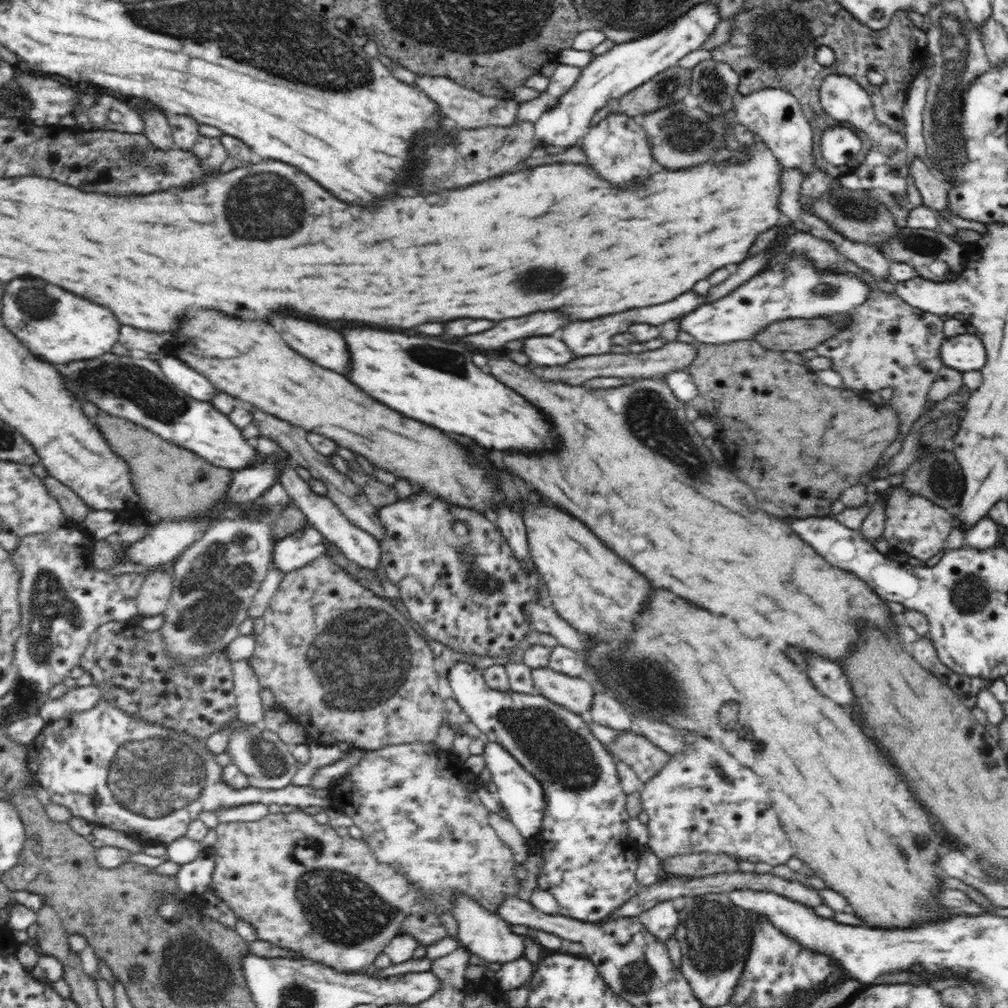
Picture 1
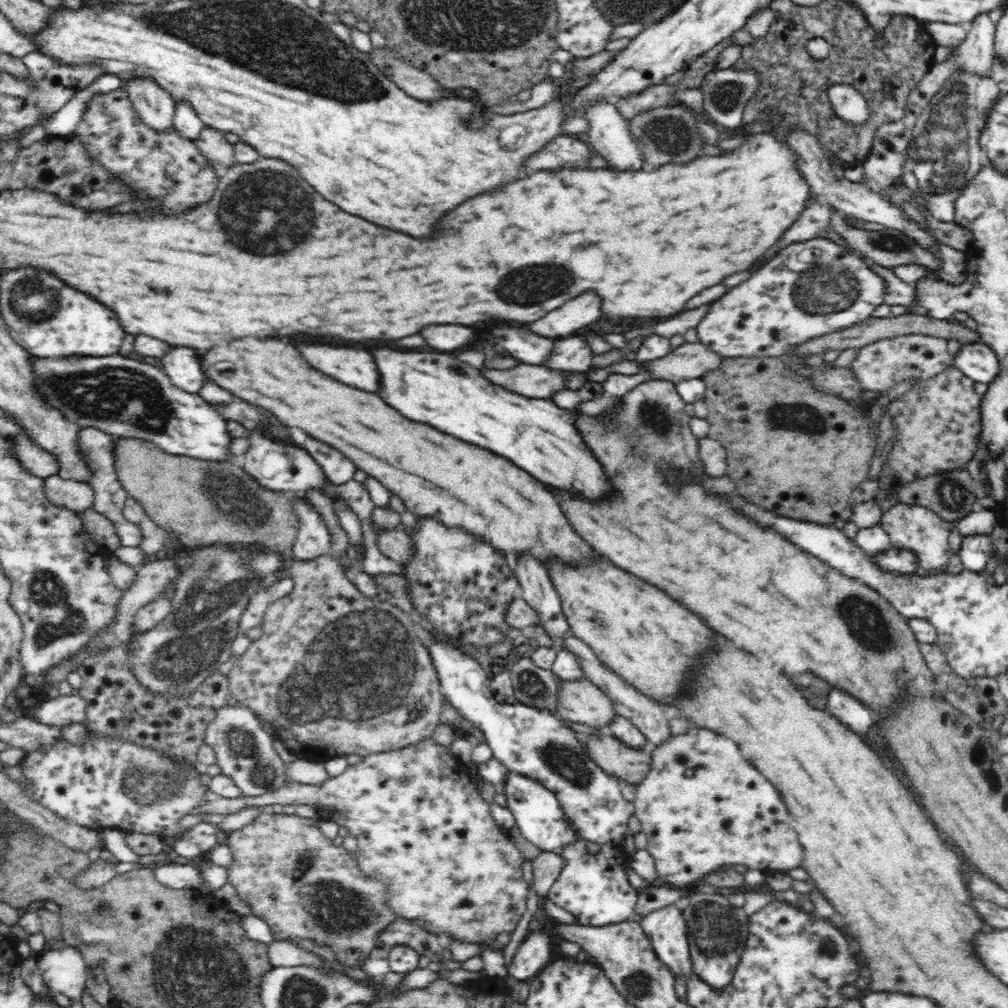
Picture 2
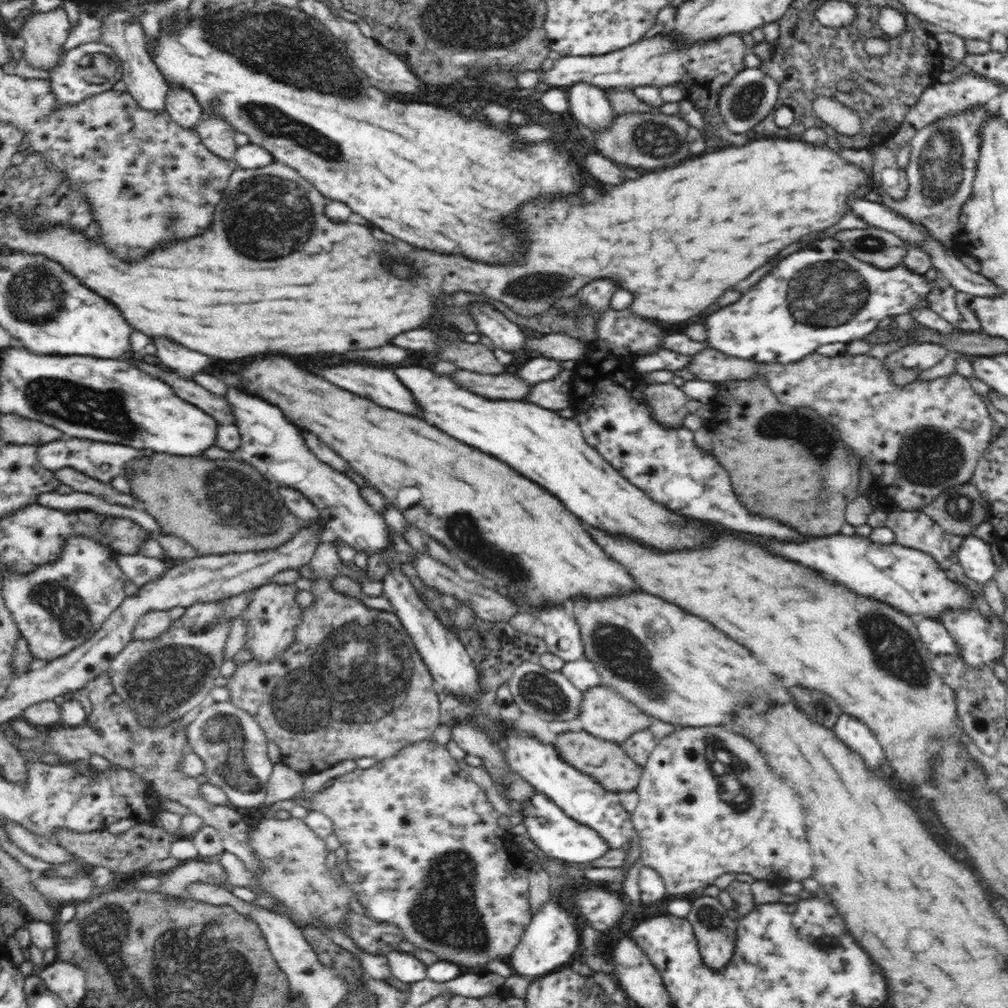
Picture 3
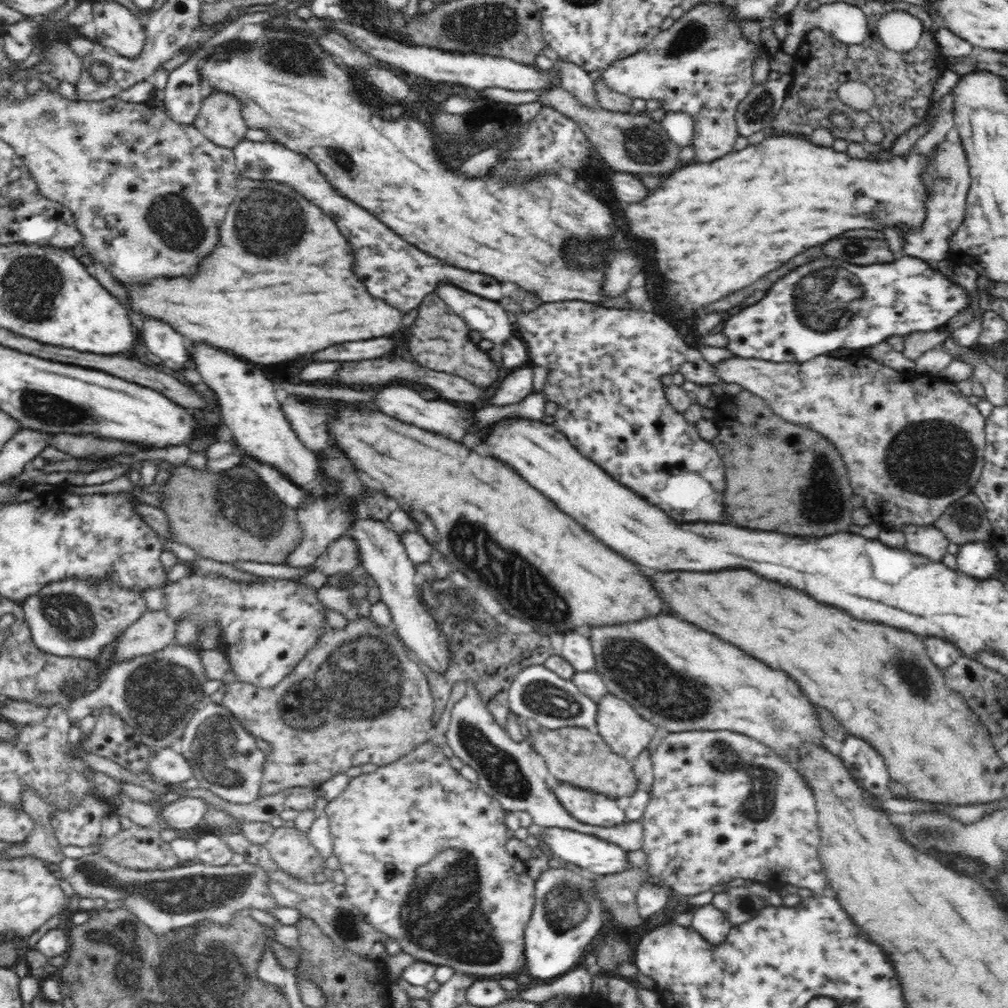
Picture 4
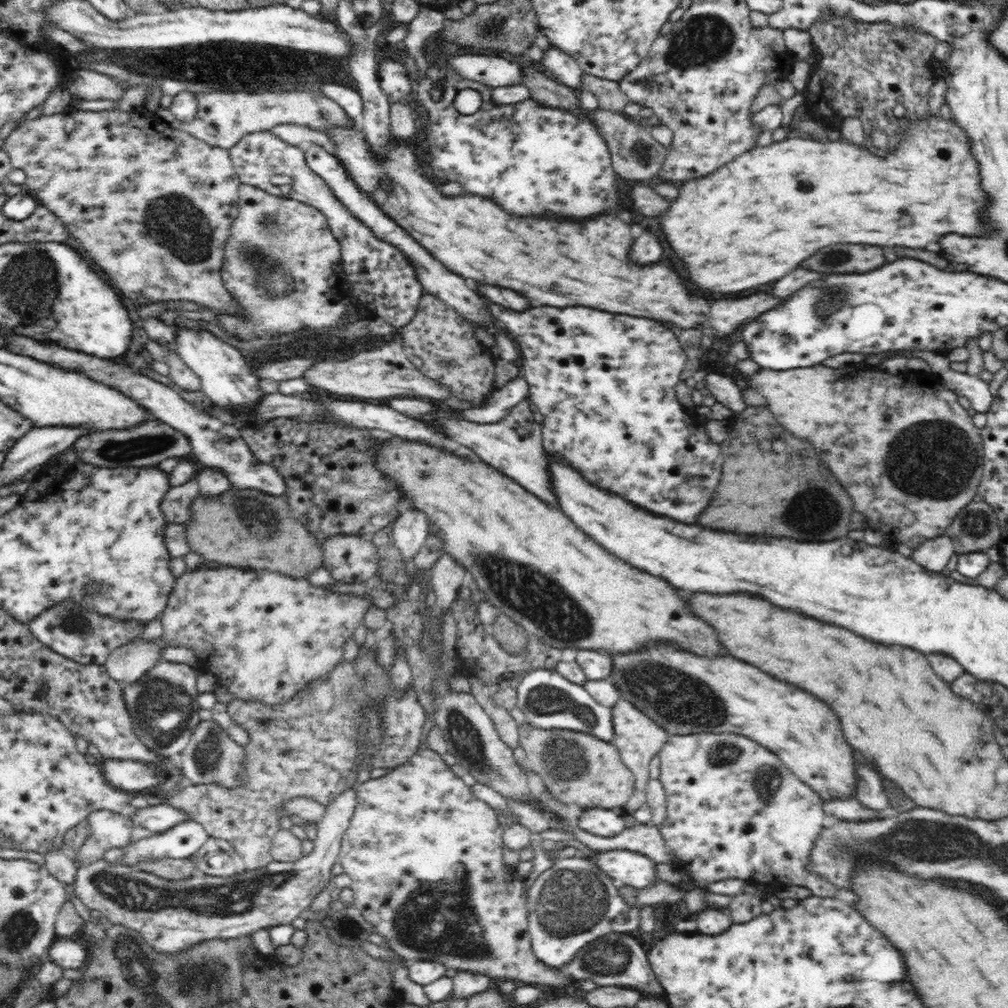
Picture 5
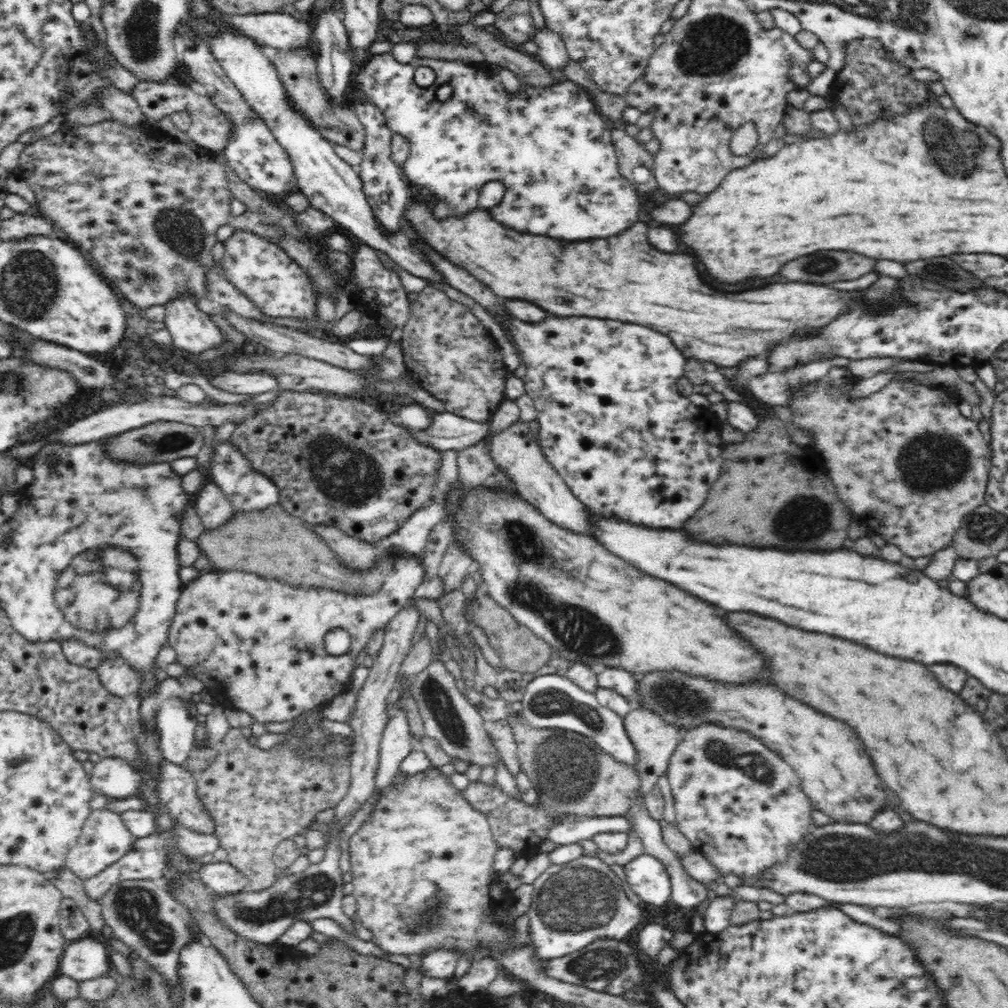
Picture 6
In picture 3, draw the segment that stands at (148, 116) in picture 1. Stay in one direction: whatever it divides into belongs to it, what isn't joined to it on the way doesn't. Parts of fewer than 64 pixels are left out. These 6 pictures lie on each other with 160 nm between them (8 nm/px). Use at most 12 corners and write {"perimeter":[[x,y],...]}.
{"perimeter":[[128,10],[106,13],[98,40],[120,58],[127,93],[166,112],[170,86]]}

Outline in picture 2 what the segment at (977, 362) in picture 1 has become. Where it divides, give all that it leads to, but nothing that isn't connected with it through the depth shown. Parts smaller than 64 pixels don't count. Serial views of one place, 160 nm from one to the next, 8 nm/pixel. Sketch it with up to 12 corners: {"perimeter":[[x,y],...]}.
{"perimeter":[[982,342],[962,344],[952,362],[968,378],[990,384],[997,354]]}

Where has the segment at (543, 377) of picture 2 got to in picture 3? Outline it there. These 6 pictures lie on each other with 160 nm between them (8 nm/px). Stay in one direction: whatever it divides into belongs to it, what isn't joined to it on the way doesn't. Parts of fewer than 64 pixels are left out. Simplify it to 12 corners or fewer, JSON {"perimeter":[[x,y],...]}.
{"perimeter":[[456,370],[452,380],[490,400],[525,400],[534,386],[516,374]]}

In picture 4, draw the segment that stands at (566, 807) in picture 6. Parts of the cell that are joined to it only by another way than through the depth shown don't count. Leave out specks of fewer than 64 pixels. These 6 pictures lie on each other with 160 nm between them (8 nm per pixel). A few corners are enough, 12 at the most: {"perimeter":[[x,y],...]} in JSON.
{"perimeter":[[541,726],[528,739],[559,782],[616,800],[632,762],[594,729]]}

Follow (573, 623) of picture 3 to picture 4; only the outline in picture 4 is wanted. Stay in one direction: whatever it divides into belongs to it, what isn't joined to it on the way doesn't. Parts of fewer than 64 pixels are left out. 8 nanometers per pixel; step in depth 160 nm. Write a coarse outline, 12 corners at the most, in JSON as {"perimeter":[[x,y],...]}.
{"perimeter":[[586,631],[564,636],[561,656],[578,672],[596,671]]}

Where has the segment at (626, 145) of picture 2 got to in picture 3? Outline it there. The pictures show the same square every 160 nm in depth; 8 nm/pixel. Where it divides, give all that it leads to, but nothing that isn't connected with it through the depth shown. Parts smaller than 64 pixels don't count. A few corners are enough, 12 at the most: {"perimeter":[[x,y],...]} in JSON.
{"perimeter":[[567,88],[572,115],[592,132],[616,118],[604,89]]}

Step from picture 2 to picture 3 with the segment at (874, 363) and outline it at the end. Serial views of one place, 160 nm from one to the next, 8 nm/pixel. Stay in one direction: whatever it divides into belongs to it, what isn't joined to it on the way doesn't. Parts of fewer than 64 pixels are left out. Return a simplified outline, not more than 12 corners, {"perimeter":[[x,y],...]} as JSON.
{"perimeter":[[915,342],[889,353],[882,365],[928,370],[952,353]]}

